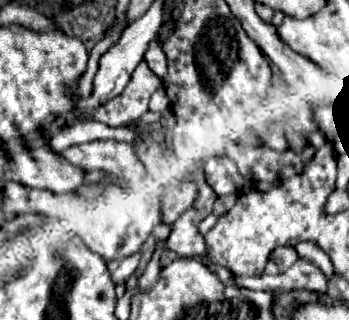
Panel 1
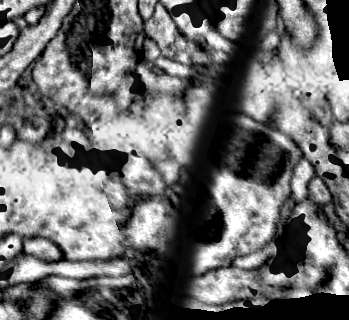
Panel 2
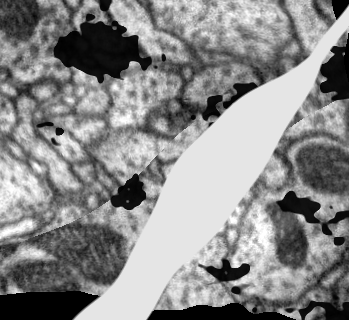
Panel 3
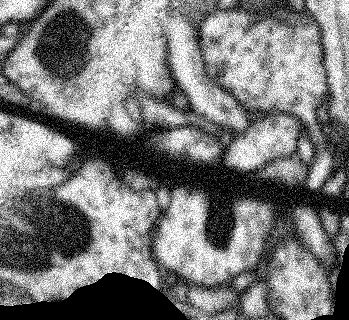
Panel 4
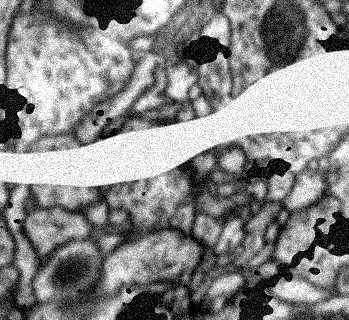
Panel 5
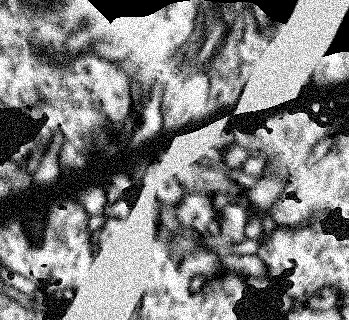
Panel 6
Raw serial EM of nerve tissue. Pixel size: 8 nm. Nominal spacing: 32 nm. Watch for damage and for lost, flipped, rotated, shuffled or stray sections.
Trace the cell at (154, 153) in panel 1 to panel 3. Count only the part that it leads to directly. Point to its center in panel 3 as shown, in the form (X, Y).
(94, 105)

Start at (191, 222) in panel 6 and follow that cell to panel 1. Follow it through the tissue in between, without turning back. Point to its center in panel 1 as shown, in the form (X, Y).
(176, 199)

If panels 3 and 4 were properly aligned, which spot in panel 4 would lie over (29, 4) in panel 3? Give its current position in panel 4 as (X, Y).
(81, 50)

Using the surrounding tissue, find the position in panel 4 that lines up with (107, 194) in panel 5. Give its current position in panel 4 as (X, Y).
(223, 156)

